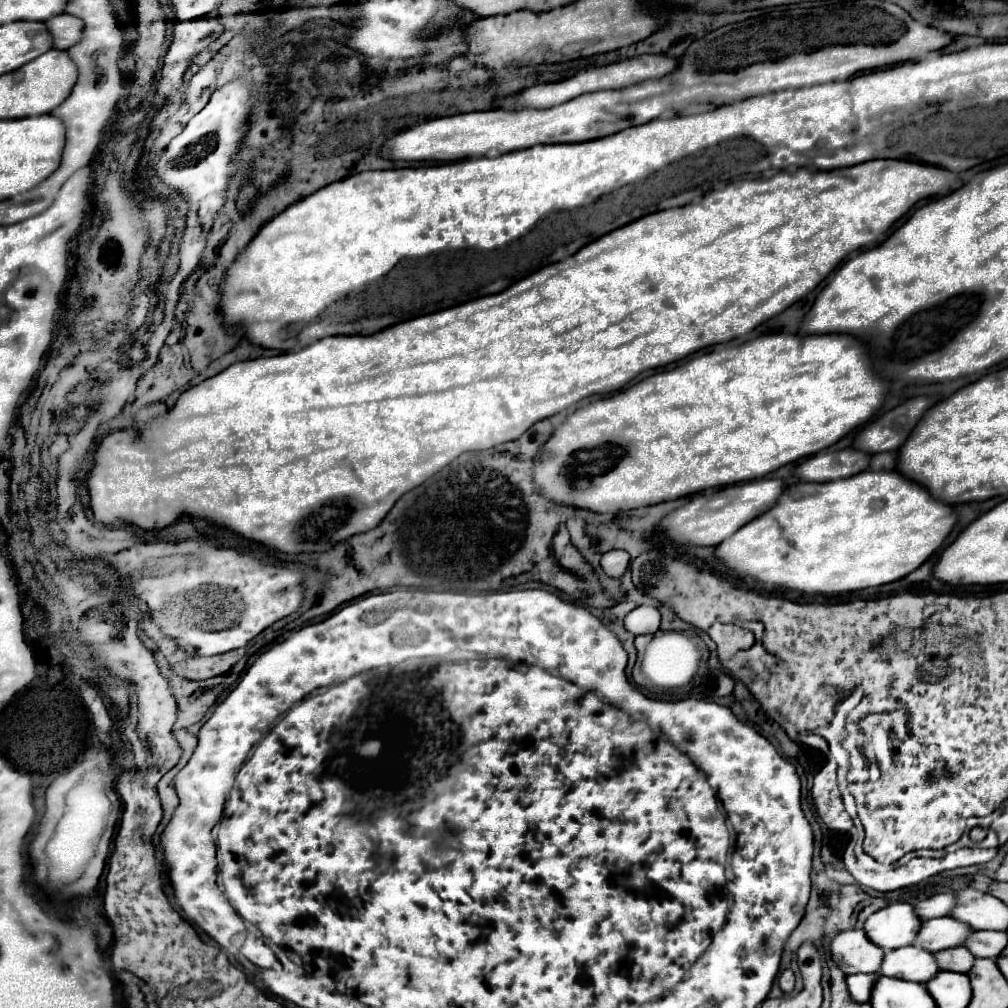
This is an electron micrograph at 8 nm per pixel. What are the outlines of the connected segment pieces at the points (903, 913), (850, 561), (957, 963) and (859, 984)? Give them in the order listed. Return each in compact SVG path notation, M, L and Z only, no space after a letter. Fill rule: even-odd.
M895 902L871 914L865 922L865 934L885 950L911 946L923 920L907 902Z
M897 470L861 472L851 478L831 482L797 482L783 492L783 498L767 512L737 530L727 542L721 542L715 556L739 576L751 576L773 586L801 590L809 594L833 594L863 590L871 586L889 584L905 578L917 570L929 556L933 556L951 530L959 514L951 504L935 500L925 486L907 480Z
M965 946L941 950L939 954L935 954L935 958L943 966L943 970L951 970L951 972L969 972L977 960Z
M879 972L847 976L847 986L851 990L851 998L855 998L855 1002L869 1002L873 986L875 986L875 982L877 982L879 976L881 976Z

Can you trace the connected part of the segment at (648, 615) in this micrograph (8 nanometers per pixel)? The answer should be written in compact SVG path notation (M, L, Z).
M639 606L625 618L625 626L631 634L655 634L661 624L661 612L653 606Z

